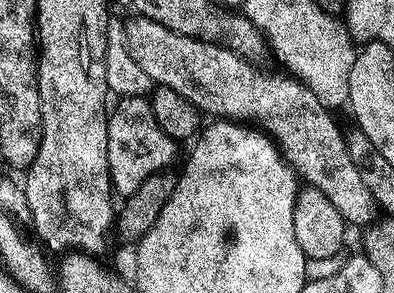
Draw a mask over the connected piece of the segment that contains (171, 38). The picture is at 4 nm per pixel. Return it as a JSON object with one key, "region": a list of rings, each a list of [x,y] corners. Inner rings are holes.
{"region":[[[129,16],[124,22],[124,30],[130,55],[134,55],[134,63],[138,63],[138,67],[142,67],[146,75],[150,75],[152,82],[174,87],[174,91],[178,91],[178,95],[182,95],[182,99],[199,109],[201,114],[208,116],[209,113],[209,118],[251,123],[259,127],[278,146],[285,162],[303,180],[305,177],[308,180],[305,182],[311,188],[322,191],[322,195],[326,195],[326,199],[330,199],[330,203],[338,207],[338,215],[342,215],[344,222],[349,226],[364,225],[363,227],[371,226],[375,222],[372,220],[375,219],[376,213],[378,214],[376,200],[370,195],[366,183],[362,183],[362,175],[358,175],[358,167],[354,167],[350,159],[345,134],[340,134],[340,129],[332,118],[335,116],[325,105],[318,103],[318,95],[314,95],[310,87],[283,72],[263,73],[248,62],[247,56],[224,49],[220,45],[212,45],[209,41],[178,35],[170,31],[170,27],[162,27],[162,23],[154,23],[154,19],[149,17]]]}

